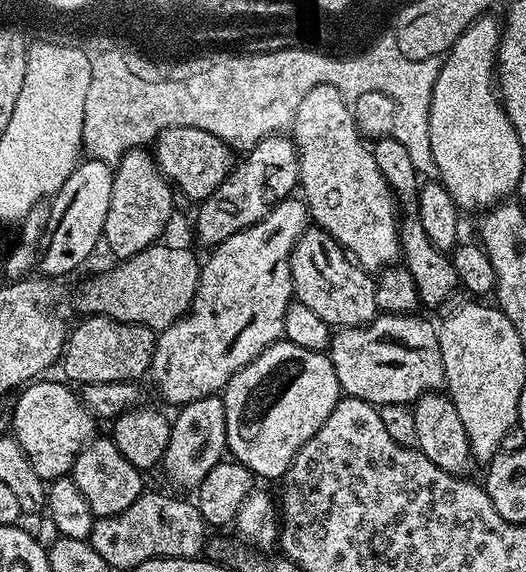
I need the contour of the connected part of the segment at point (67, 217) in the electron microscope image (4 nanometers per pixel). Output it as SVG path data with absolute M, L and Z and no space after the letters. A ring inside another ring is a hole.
M85 159L51 199L50 221L38 245L39 271L50 278L62 278L84 263L101 243L106 213L113 189L113 167L101 160Z

